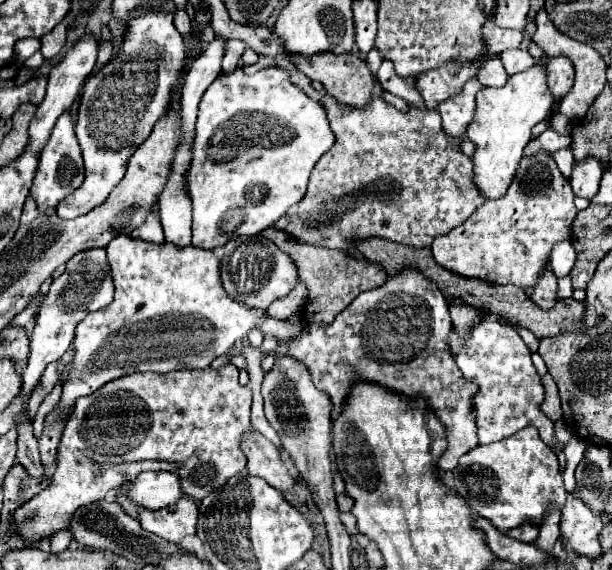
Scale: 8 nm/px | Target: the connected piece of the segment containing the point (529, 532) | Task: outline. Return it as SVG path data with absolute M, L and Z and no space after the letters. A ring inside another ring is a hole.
M525 524L525 528L513 528L513 532L507 532L507 536L525 544L533 544L537 538L537 528L529 528L529 524Z

